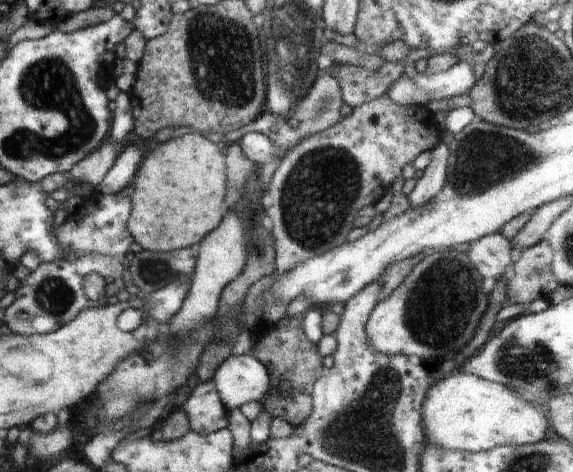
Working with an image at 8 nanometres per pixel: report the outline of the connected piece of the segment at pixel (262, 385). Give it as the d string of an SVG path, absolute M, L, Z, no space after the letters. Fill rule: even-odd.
M251 353L230 355L215 369L213 384L226 408L226 414L240 410L249 402L261 402L268 396L272 377Z

